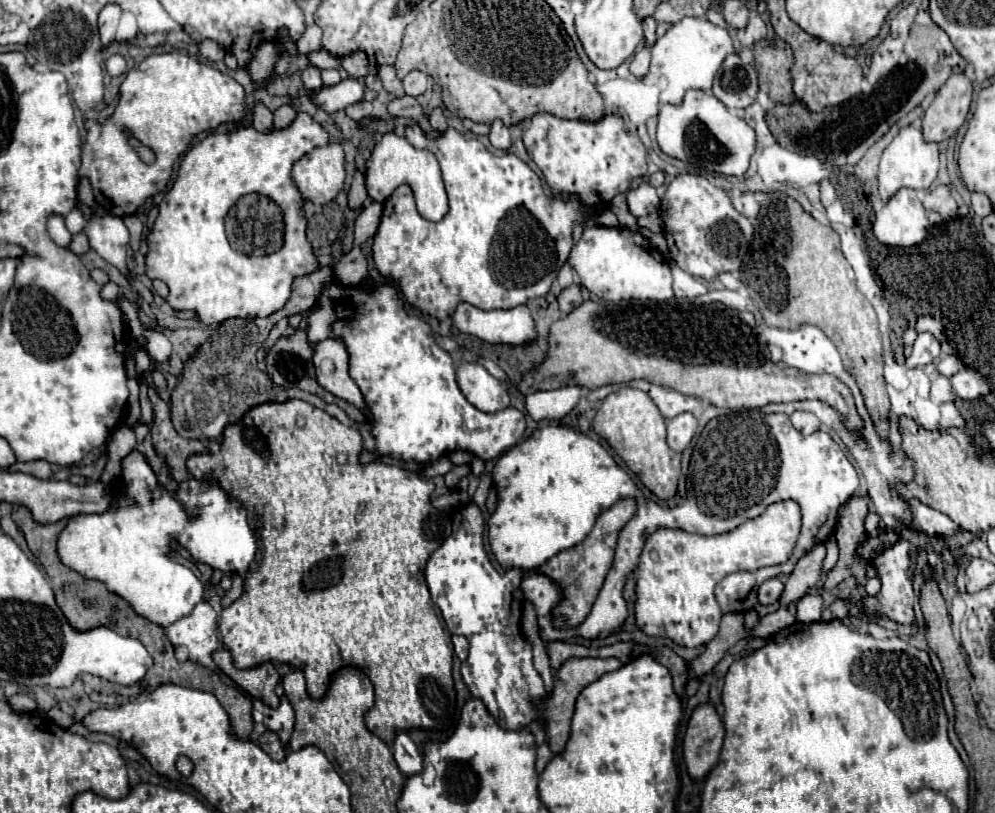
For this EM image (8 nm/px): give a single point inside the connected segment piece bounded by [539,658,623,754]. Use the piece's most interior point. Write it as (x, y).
(577, 673)

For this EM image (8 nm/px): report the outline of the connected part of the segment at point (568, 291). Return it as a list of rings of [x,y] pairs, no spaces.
[[[573,284],[573,286],[569,286],[569,288],[565,288],[561,294],[559,294],[559,298],[557,298],[557,302],[559,302],[559,308],[561,308],[561,312],[563,312],[563,316],[565,314],[569,314],[573,308],[577,308],[581,302],[583,302],[583,298],[581,298],[581,290],[579,290],[579,286],[577,284]]]

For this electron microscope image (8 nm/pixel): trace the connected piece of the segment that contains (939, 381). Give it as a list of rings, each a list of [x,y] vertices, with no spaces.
[[[935,376],[933,378],[933,382],[931,382],[931,400],[935,404],[947,402],[947,400],[951,400],[951,402],[957,400],[955,394],[951,392],[951,384],[949,384],[949,380],[945,376]]]

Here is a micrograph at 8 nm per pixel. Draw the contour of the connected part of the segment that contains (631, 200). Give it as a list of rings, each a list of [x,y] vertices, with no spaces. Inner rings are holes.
[[[643,182],[637,190],[629,190],[627,192],[627,204],[633,216],[645,216],[651,214],[651,210],[655,212],[659,206],[659,196],[655,192],[653,186],[649,186],[647,182]],[[653,206],[653,208],[651,208]]]

